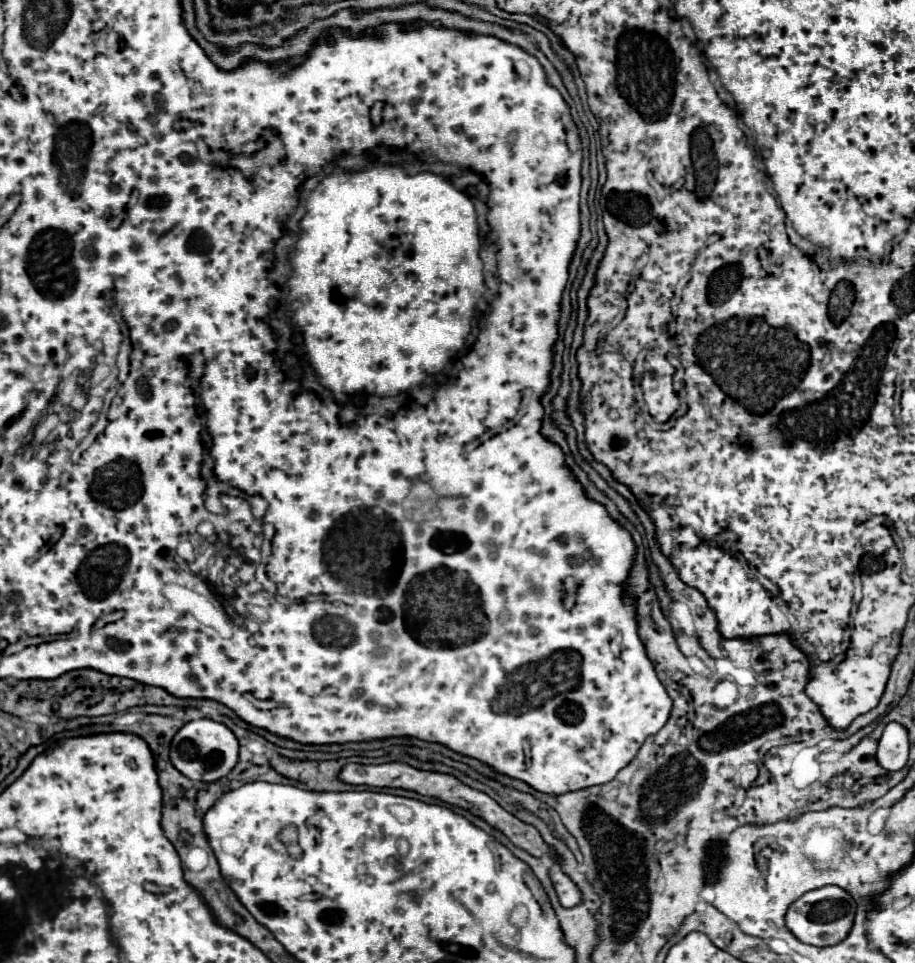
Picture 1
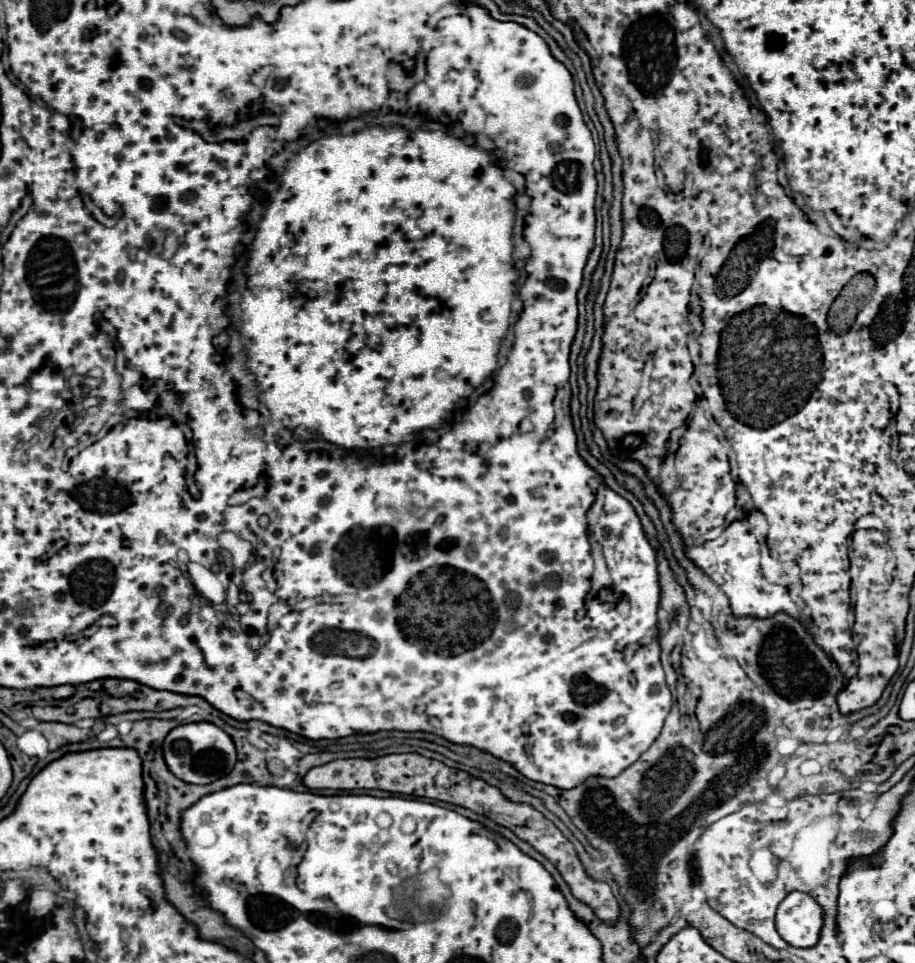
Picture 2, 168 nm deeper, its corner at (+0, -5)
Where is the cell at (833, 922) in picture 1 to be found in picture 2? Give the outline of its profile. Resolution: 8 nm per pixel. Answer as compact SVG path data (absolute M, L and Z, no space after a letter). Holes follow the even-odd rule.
M800 891L790 893L778 907L776 929L792 947L814 947L822 931L824 915L818 903Z

